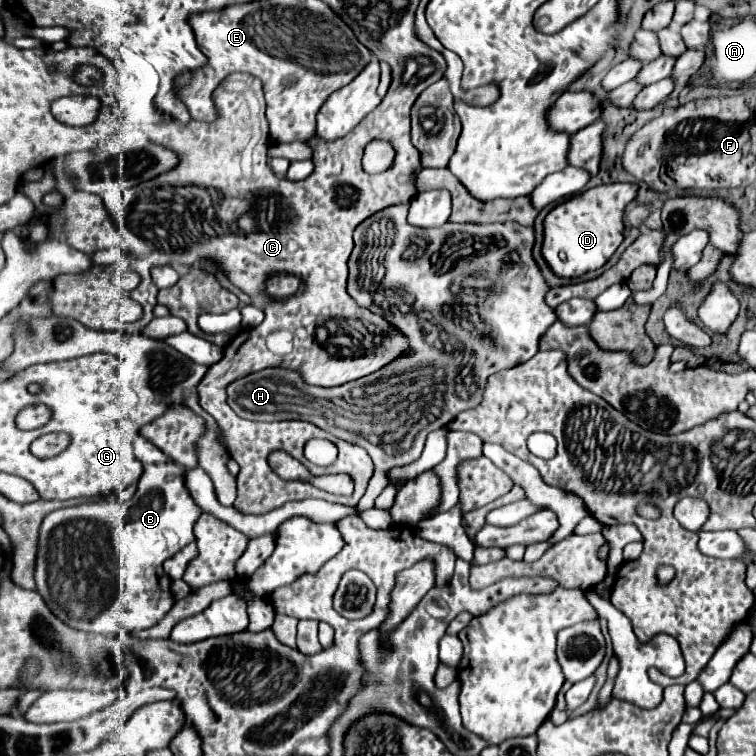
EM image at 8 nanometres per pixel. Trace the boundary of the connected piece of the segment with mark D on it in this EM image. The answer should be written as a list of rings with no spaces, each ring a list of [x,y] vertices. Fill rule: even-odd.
[[[612,183],[578,193],[558,203],[544,219],[542,257],[558,277],[580,277],[588,271],[602,267],[622,243],[624,233],[624,207],[634,201],[636,185]]]

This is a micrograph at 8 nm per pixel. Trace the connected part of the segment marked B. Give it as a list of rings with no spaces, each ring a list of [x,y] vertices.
[[[146,465],[142,477],[138,479],[138,489],[132,501],[122,503],[120,499],[112,497],[64,507],[46,515],[38,535],[38,555],[34,569],[36,589],[50,611],[58,615],[62,623],[78,631],[120,635],[148,629],[156,625],[176,603],[170,591],[172,581],[166,575],[162,563],[176,555],[178,549],[186,547],[186,543],[196,539],[192,529],[200,513],[202,509],[198,503],[194,503],[194,499],[190,499],[190,493],[184,487],[182,465]]]

